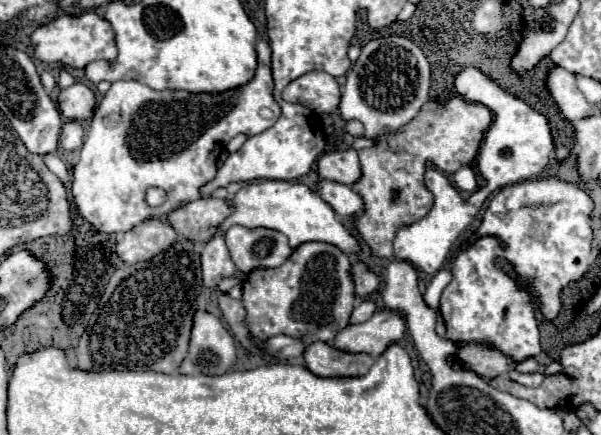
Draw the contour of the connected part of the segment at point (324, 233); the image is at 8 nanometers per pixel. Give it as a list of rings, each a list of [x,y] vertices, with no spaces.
[[[260,180],[252,184],[244,184],[230,200],[232,214],[220,224],[220,232],[224,234],[230,226],[240,224],[246,228],[272,228],[290,238],[290,246],[296,248],[304,242],[328,242],[338,246],[344,254],[358,252],[358,240],[334,218],[334,210],[310,188],[298,182],[280,182],[280,180]]]

